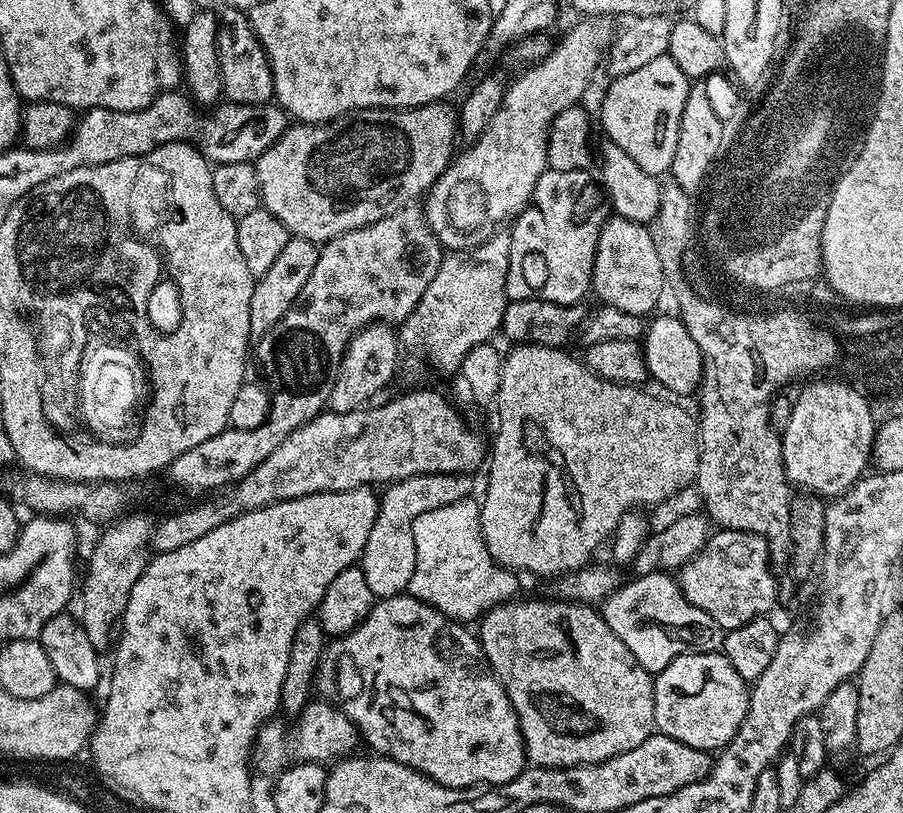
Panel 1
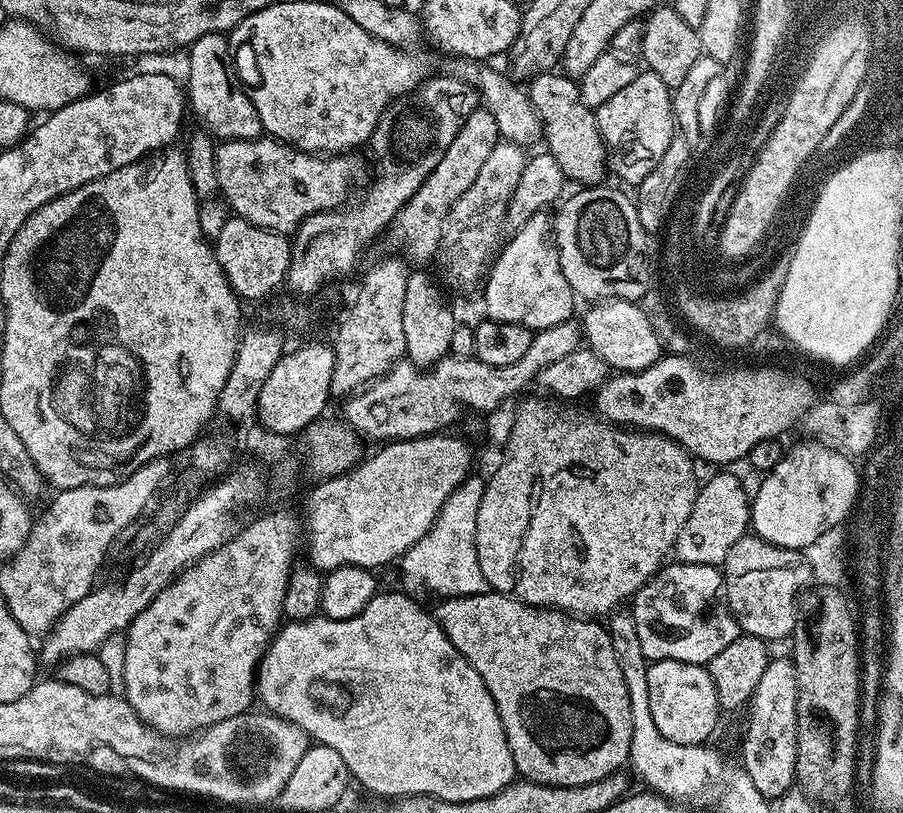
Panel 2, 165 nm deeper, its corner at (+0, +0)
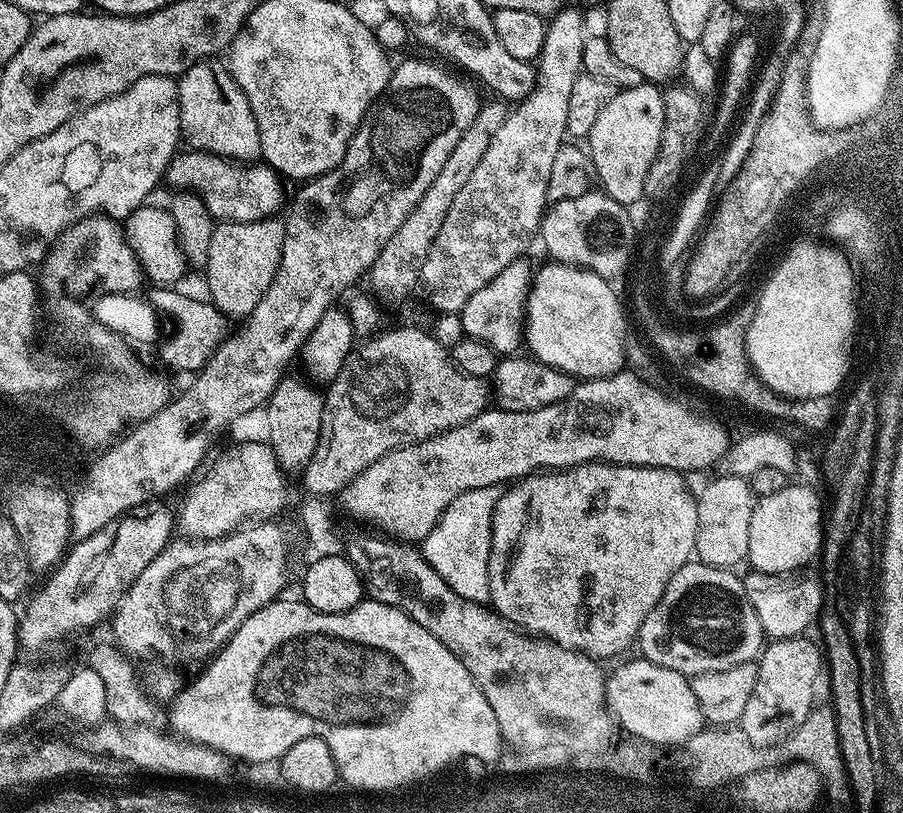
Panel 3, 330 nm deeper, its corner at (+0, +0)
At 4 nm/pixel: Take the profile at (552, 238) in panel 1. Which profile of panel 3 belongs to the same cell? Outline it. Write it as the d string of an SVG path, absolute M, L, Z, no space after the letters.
M521 258L515 260L510 266L506 266L506 270L502 270L502 274L498 274L489 284L482 286L482 290L478 290L478 294L473 294L470 302L466 302L466 306L458 315L467 339L489 344L497 354L516 354L521 351L524 338L524 317L528 302L528 290L532 287L534 275L533 265L528 265L526 261L527 259Z

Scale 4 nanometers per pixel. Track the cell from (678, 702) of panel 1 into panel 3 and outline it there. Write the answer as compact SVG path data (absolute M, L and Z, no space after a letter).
M643 658L635 659L625 659L623 661L625 664L621 668L616 668L610 672L604 686L606 707L614 717L615 723L619 727L621 724L629 732L627 734L629 737L655 746L676 746L690 739L705 723L702 710L698 706L698 700L694 698L691 679L674 670L666 670L666 666L658 666Z

